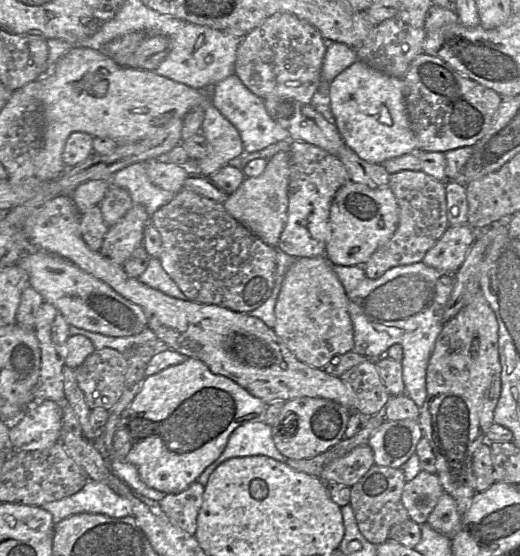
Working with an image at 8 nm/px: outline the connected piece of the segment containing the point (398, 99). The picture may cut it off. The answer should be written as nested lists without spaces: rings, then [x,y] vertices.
[[[357,59],[329,83],[329,100],[336,124],[347,147],[364,161],[383,161],[418,151],[403,93],[403,78],[380,72]]]

